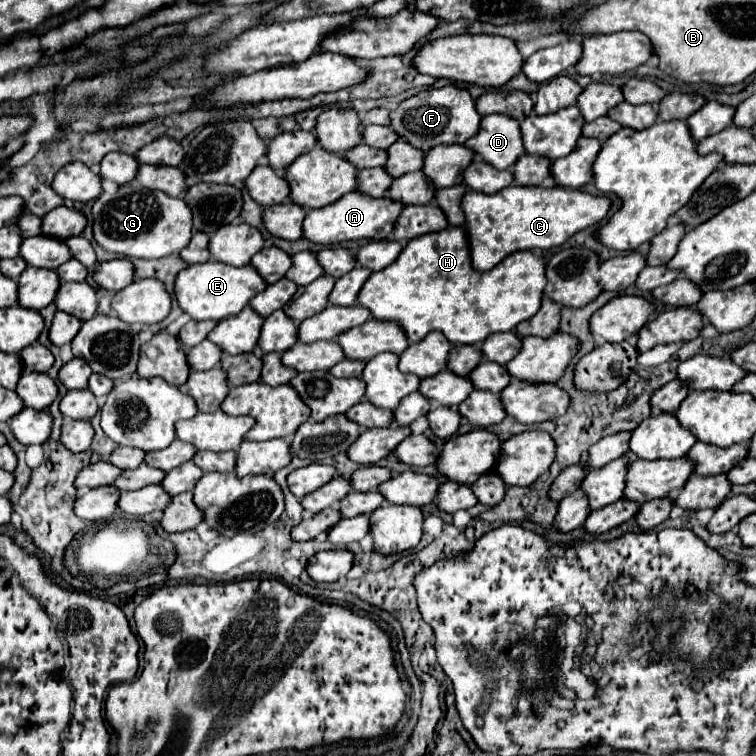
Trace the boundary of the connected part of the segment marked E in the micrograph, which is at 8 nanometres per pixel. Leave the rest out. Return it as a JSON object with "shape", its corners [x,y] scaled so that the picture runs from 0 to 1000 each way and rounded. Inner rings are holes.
{"shape":[[[275,344],[270,349],[254,349],[235,360],[230,373],[230,389],[233,399],[254,423],[294,423],[299,418],[315,415],[331,394],[336,394],[341,386],[352,381],[352,373],[344,368],[344,362],[331,352],[302,352],[294,347]]]}

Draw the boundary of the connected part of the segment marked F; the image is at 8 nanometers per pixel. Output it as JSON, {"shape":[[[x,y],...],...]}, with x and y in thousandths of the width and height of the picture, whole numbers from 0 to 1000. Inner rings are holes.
{"shape":[[[595,111],[587,116],[561,119],[529,135],[526,143],[516,148],[516,167],[540,190],[548,190],[548,196],[558,201],[566,201],[579,190],[614,190],[622,180],[632,175],[635,156],[638,153],[632,151],[622,122]]]}

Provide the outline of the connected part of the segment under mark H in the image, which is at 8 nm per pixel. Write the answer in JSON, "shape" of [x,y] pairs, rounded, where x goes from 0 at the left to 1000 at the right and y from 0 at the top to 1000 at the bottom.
{"shape":[[[587,302],[577,310],[561,310],[542,317],[529,339],[511,352],[508,357],[492,360],[476,384],[474,402],[492,413],[495,423],[503,426],[524,426],[534,439],[540,452],[550,455],[566,439],[585,439],[598,455],[632,455],[640,452],[653,439],[675,439],[690,423],[701,423],[714,410],[717,384],[722,378],[720,365],[722,344],[717,339],[706,339],[701,331],[680,333],[669,339],[656,354],[646,360],[630,360],[622,352],[622,328],[614,302]]]}

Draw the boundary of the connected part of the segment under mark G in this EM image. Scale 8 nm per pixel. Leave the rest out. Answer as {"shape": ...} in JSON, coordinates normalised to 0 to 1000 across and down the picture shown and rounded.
{"shape":[[[180,241],[159,246],[151,257],[132,257],[122,270],[124,317],[146,336],[164,341],[217,341],[235,336],[254,315],[254,280],[241,262],[225,262],[212,251],[188,249]]]}

